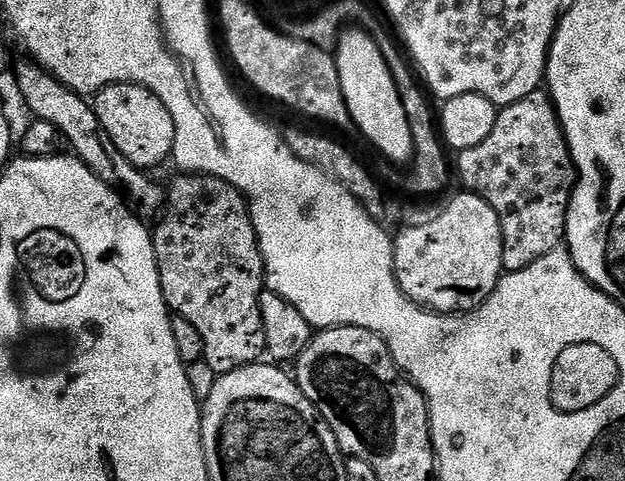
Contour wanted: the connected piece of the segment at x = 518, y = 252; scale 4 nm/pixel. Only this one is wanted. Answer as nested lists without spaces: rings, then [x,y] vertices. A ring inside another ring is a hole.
[[[539,89],[528,93],[528,97],[524,97],[520,101],[516,101],[512,105],[501,108],[496,117],[496,125],[492,125],[492,133],[488,133],[488,137],[484,137],[484,141],[480,145],[476,145],[467,151],[457,152],[458,167],[456,163],[456,175],[462,178],[462,183],[467,192],[471,195],[478,195],[484,201],[488,201],[488,205],[492,205],[492,209],[496,209],[496,217],[500,217],[500,229],[502,230],[502,269],[503,272],[519,271],[528,265],[532,265],[536,261],[540,261],[540,257],[544,257],[548,253],[552,253],[552,249],[556,249],[566,238],[566,218],[568,217],[568,209],[570,208],[570,198],[574,192],[574,184],[576,182],[576,172],[574,170],[574,158],[570,156],[570,150],[566,144],[566,134],[562,131],[562,122],[558,120],[558,110],[554,108],[554,100],[550,98],[545,90]]]

